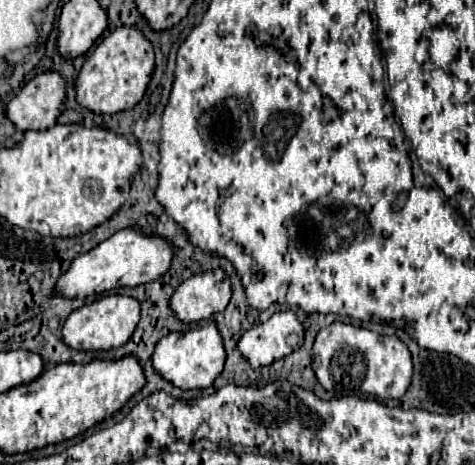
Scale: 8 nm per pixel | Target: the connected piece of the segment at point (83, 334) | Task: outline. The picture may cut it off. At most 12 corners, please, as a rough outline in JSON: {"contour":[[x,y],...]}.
{"contour":[[102,297],[70,313],[62,341],[112,351],[130,339],[138,301]]}

